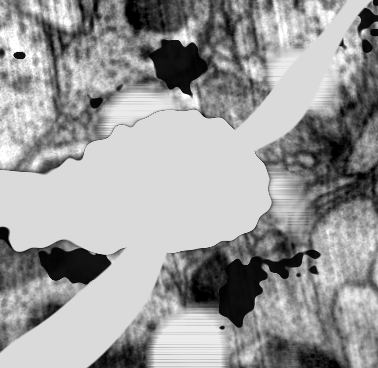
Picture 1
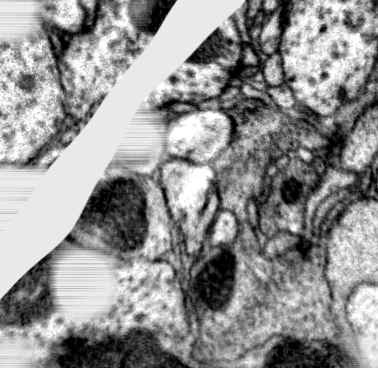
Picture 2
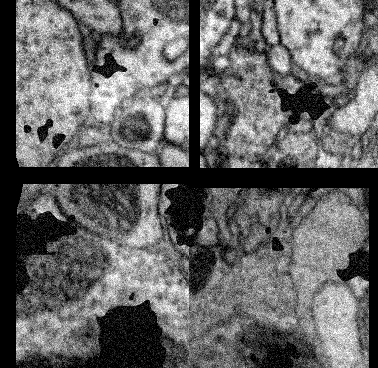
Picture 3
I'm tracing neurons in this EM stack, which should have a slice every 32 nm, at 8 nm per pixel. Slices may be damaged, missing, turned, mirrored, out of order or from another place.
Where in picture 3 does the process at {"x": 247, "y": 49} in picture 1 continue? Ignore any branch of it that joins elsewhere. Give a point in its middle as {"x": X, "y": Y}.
{"x": 269, "y": 17}

